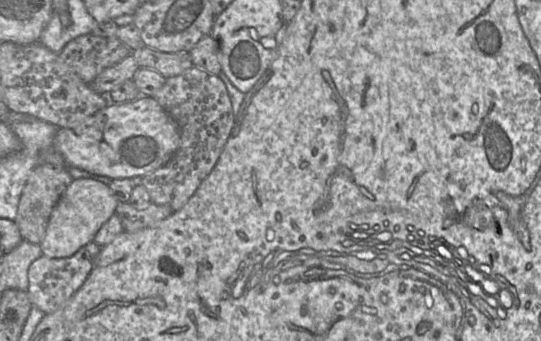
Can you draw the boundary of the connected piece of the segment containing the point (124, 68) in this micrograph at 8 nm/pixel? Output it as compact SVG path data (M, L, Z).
M130 53L117 64L102 70L90 86L98 94L109 94L126 80L132 79L139 68L136 59Z

